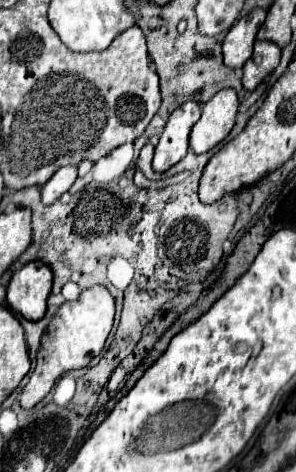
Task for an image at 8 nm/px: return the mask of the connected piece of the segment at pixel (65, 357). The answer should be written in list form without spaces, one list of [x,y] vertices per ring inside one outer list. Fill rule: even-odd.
[[[95,285],[89,289],[83,289],[79,299],[65,301],[57,313],[53,315],[51,323],[47,325],[41,347],[37,353],[37,365],[35,371],[29,377],[29,383],[23,387],[19,395],[19,403],[23,409],[33,409],[57,383],[57,379],[71,371],[81,369],[91,363],[93,357],[97,357],[105,345],[105,339],[113,327],[113,315],[115,315],[115,301],[111,293],[103,285]]]

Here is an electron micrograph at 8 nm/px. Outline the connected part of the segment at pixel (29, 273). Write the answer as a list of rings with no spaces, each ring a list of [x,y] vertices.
[[[43,261],[23,265],[13,273],[7,285],[7,303],[13,311],[21,313],[29,321],[37,321],[45,315],[47,297],[51,293],[53,273]]]

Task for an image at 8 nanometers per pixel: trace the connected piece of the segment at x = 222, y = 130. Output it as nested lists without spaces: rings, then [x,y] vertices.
[[[221,89],[207,103],[203,103],[203,115],[189,135],[193,153],[207,153],[229,135],[235,125],[237,107],[239,101],[233,89]]]

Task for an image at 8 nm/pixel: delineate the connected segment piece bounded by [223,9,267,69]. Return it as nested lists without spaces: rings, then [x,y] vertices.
[[[253,9],[247,17],[239,19],[223,39],[223,59],[231,69],[239,69],[253,55],[255,35],[265,21],[265,9]]]

